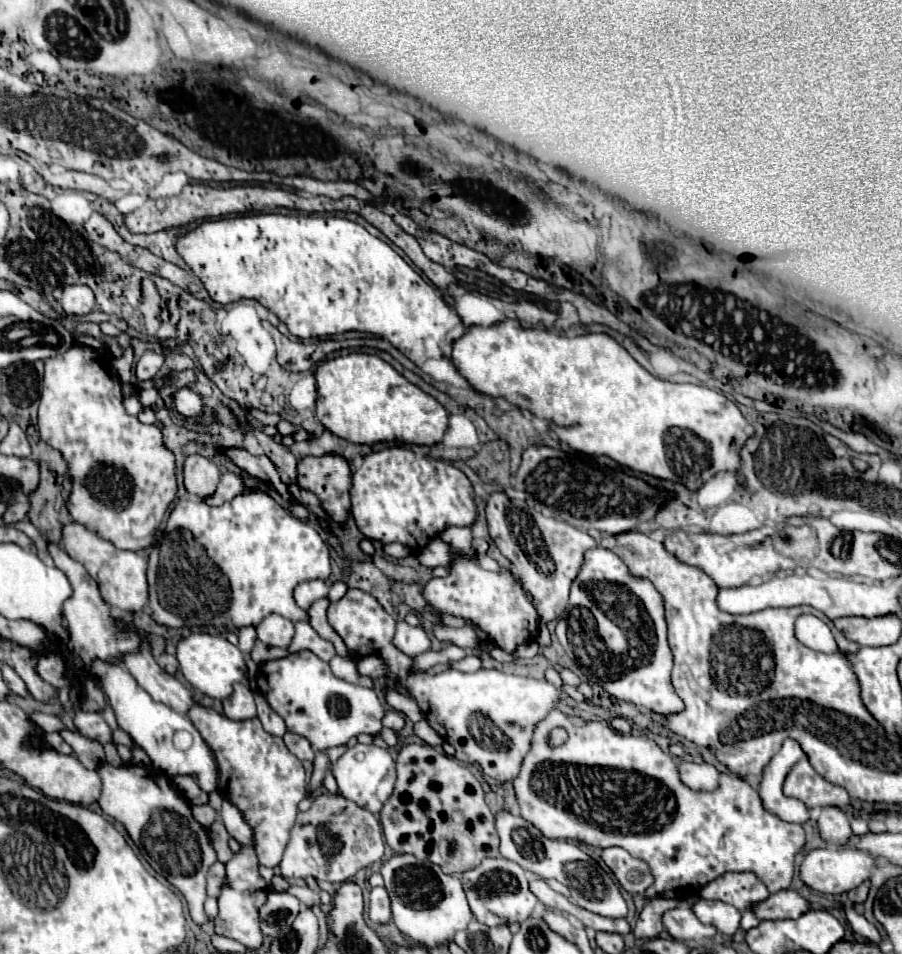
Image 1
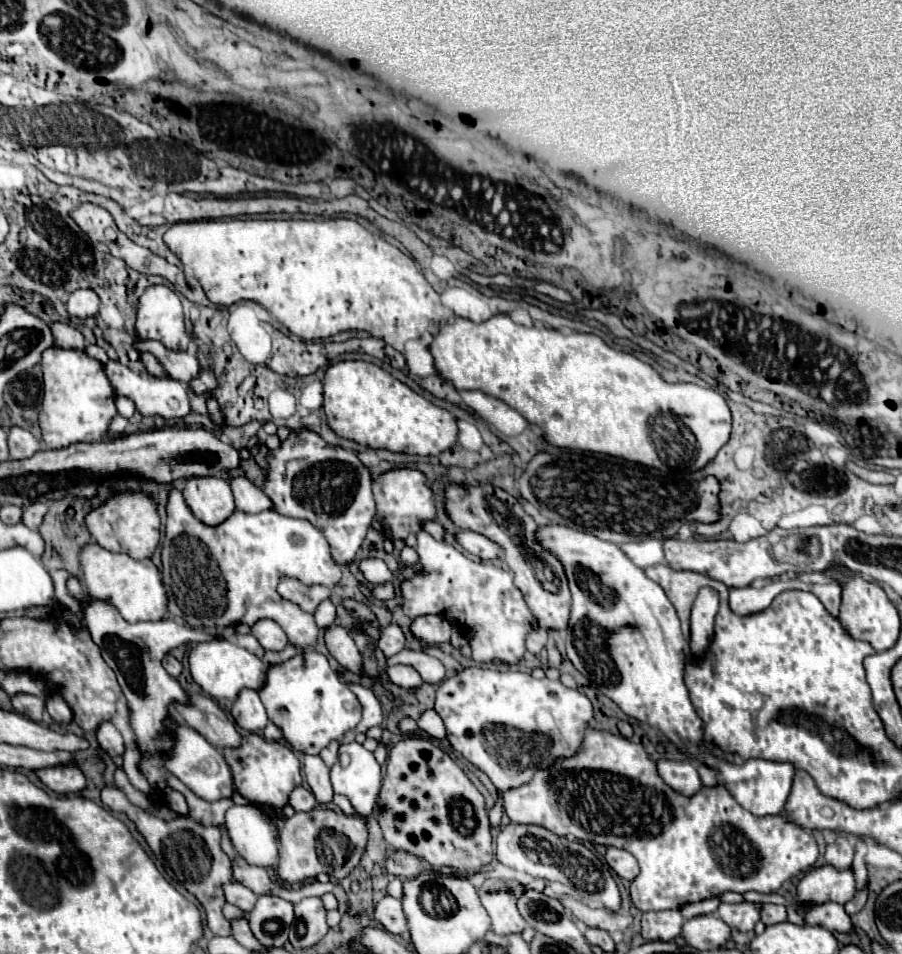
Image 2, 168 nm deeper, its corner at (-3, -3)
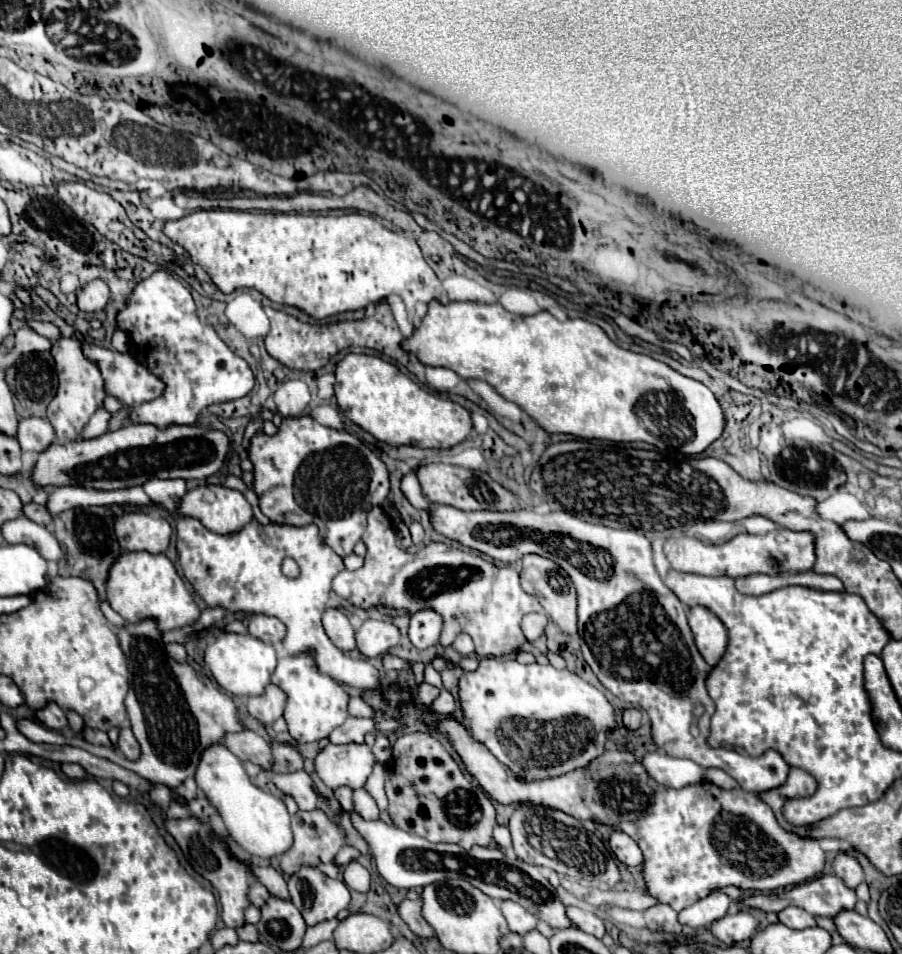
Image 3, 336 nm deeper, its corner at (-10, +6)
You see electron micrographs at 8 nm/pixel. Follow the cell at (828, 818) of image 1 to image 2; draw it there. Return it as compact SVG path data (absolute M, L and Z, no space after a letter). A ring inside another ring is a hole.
M839 833L837 839L835 839L835 843L827 847L827 851L825 851L825 861L827 861L829 865L833 865L835 869L839 869L839 871L845 871L845 869L851 867L853 847L851 847L851 843L847 841L847 837L845 837L843 833Z

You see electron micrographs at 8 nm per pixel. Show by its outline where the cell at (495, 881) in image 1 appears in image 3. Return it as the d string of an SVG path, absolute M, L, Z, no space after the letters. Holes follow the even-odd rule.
M498 902L498 906L500 906L500 910L508 922L508 928L512 932L526 934L536 928L538 918L534 914L528 914L528 910L524 910L518 902Z

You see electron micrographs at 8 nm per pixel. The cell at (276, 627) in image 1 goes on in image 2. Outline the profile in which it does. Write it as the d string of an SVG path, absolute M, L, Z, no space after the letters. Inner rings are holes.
M261 619L251 627L251 635L261 643L263 649L271 649L271 651L281 651L287 645L285 633L281 631L281 627L277 627L277 623L273 623L271 619Z

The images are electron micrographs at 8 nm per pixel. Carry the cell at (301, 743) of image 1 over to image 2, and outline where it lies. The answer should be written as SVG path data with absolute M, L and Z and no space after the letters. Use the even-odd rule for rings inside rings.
M305 755L303 761L305 779L315 793L319 803L331 803L333 801L333 789L329 783L329 767L323 763L319 755Z

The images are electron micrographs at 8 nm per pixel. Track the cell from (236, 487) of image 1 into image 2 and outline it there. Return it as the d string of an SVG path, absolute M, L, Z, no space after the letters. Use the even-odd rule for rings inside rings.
M247 477L231 479L231 491L235 495L235 505L239 511L257 513L257 511L271 509L273 505L269 503L269 497L263 493L263 489L255 487Z

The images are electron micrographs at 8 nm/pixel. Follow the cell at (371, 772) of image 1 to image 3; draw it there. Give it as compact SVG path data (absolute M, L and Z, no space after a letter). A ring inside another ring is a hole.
M328 744L316 756L316 772L328 788L364 788L376 758L366 744Z

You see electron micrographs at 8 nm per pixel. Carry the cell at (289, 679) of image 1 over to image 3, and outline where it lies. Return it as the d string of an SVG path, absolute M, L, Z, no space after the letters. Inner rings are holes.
M304 650L294 656L286 656L278 660L276 672L272 674L272 684L280 686L286 694L286 710L284 720L288 724L288 732L296 742L318 742L326 738L336 726L340 726L348 714L348 692L340 682L320 674L316 670L314 650Z

